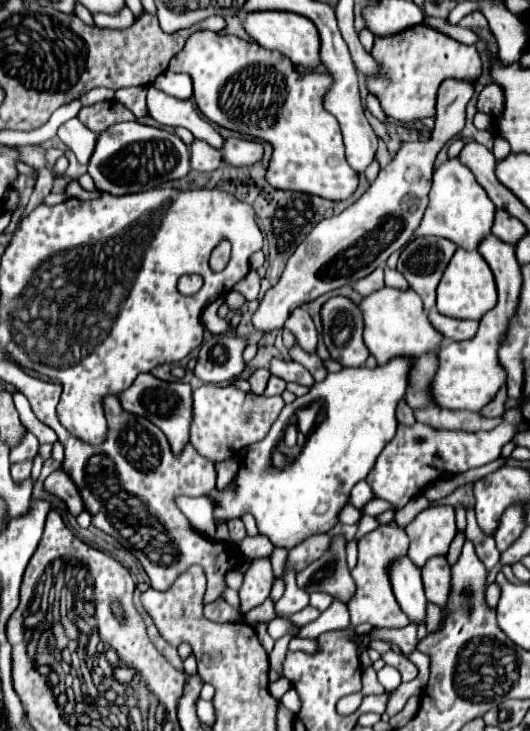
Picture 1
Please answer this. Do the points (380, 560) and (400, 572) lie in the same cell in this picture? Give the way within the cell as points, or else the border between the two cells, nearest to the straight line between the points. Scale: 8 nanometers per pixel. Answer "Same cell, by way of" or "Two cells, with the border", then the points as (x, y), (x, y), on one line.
Two cells, with the border (408, 555), (398, 558), (390, 566), (389, 575), (394, 596), (402, 612), (410, 619), (410, 623)

